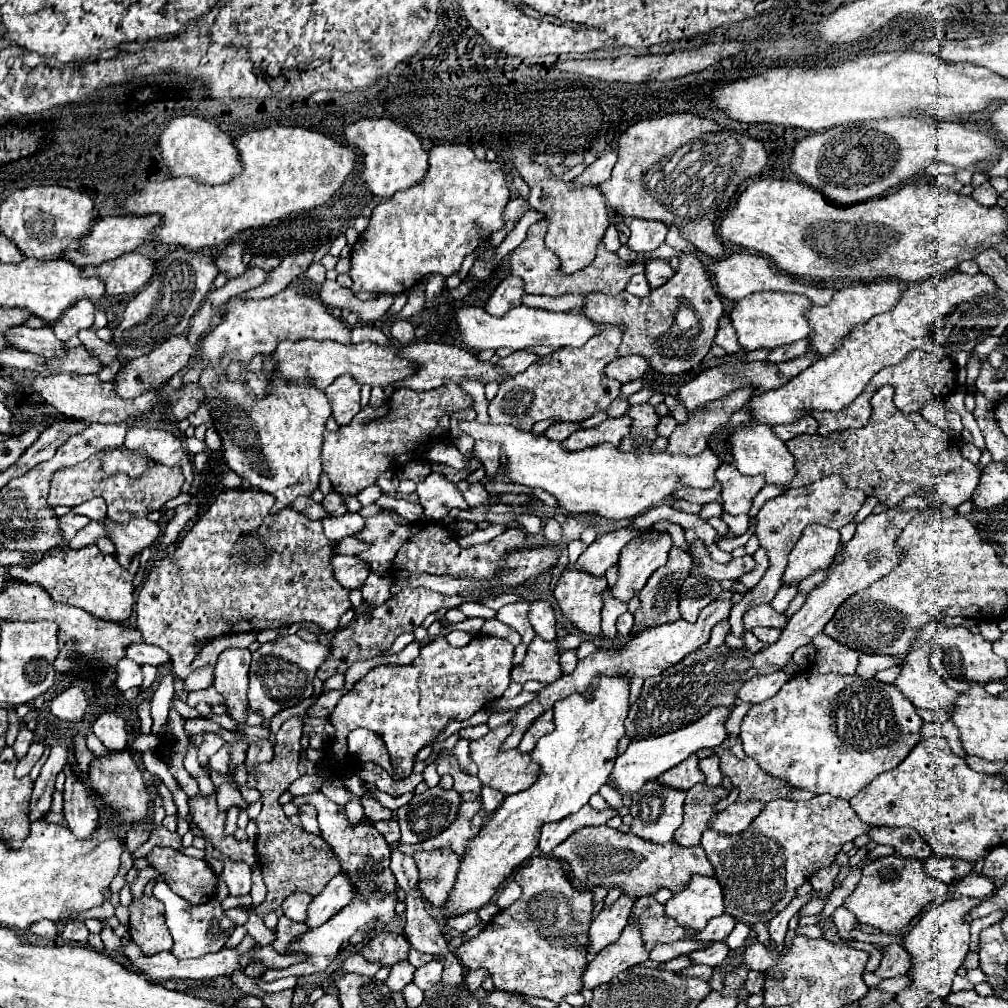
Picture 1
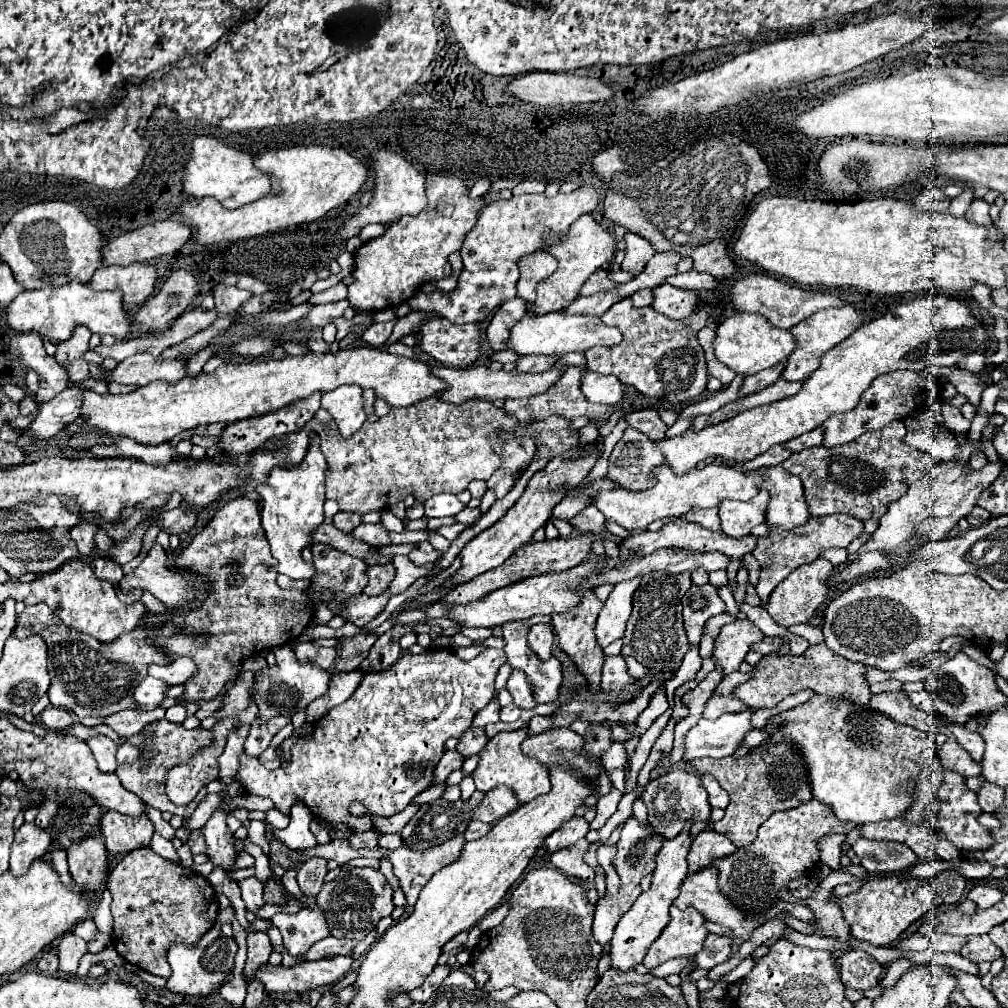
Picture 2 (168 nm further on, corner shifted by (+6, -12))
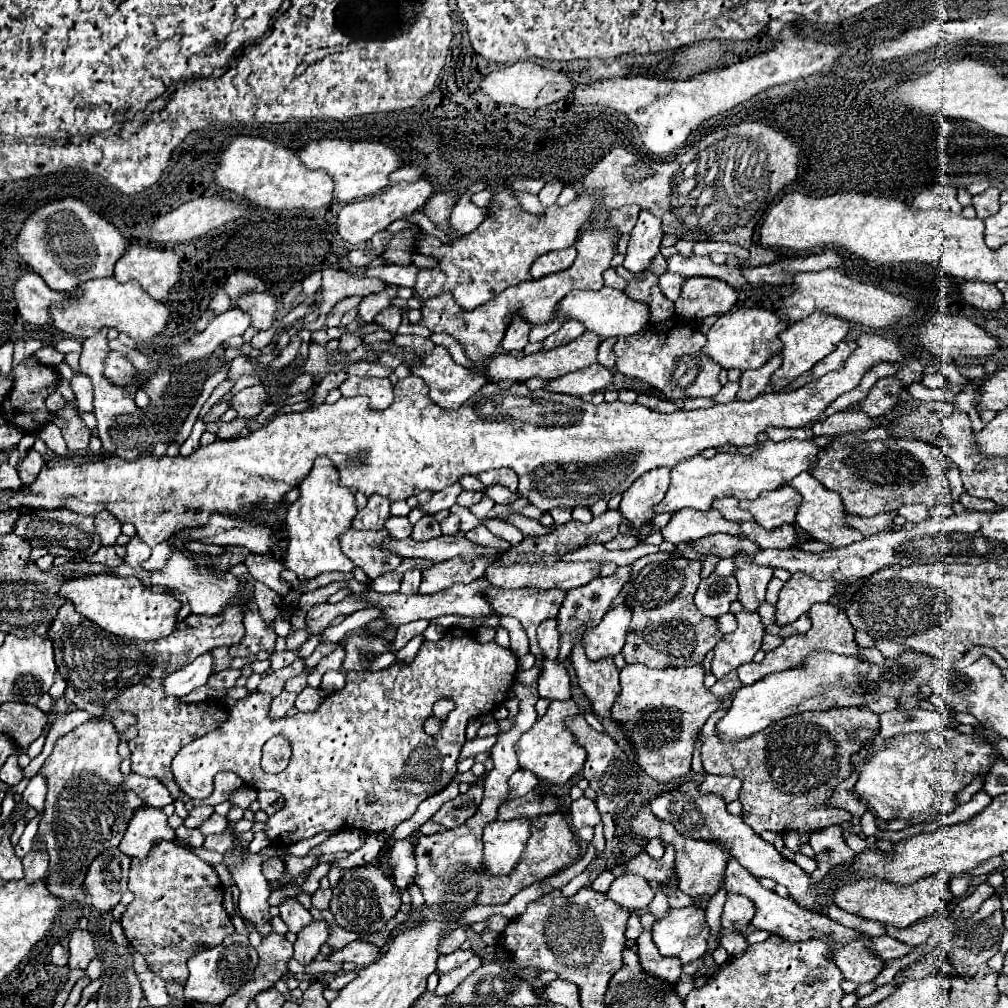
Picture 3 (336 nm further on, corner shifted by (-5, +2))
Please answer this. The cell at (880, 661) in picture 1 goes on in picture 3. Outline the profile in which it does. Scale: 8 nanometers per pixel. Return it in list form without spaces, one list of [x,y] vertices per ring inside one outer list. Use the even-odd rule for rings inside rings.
[[[815,603],[809,613],[811,617],[811,623],[813,627],[805,633],[805,635],[793,635],[793,637],[787,637],[777,649],[769,651],[765,655],[765,659],[761,663],[745,663],[741,667],[737,667],[737,675],[741,679],[741,683],[755,683],[759,679],[763,679],[765,675],[769,673],[775,673],[775,671],[787,671],[787,669],[793,669],[793,667],[799,667],[807,661],[807,657],[815,651],[831,651],[831,653],[837,653],[837,655],[849,655],[849,657],[861,657],[859,653],[859,647],[855,641],[855,629],[849,622],[843,607],[839,605],[833,605],[833,603]]]

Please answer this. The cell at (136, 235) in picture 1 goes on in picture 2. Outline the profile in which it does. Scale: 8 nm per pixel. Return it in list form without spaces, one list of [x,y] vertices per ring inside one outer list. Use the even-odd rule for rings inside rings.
[[[166,219],[166,221],[154,221],[148,223],[136,231],[124,233],[112,241],[108,241],[104,245],[104,265],[130,265],[134,261],[152,261],[164,255],[174,255],[180,251],[180,247],[184,243],[188,243],[192,237],[192,229],[182,223],[182,221],[174,221],[174,219]]]

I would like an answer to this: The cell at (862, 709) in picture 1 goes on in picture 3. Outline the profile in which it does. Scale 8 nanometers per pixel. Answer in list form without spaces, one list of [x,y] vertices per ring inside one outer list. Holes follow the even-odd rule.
[[[937,729],[925,733],[899,733],[889,739],[877,735],[875,741],[863,743],[863,749],[851,755],[851,765],[857,771],[859,779],[855,783],[855,793],[867,803],[867,807],[883,821],[891,819],[911,819],[913,823],[929,823],[947,815],[955,809],[955,793],[973,781],[975,775],[985,775],[991,765],[991,749],[983,745],[977,735],[963,735],[957,729]],[[881,745],[883,749],[873,751]]]

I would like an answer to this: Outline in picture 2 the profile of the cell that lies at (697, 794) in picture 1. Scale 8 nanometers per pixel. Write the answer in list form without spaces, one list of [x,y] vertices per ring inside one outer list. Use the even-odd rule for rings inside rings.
[[[690,827],[684,829],[684,833],[680,837],[666,839],[662,843],[662,849],[656,855],[656,869],[654,869],[654,877],[652,877],[652,887],[648,891],[640,893],[640,897],[630,907],[630,911],[626,911],[616,925],[616,931],[612,937],[612,949],[610,949],[614,969],[632,971],[638,963],[642,963],[650,945],[660,937],[664,927],[670,923],[668,909],[670,909],[672,901],[678,897],[680,885],[688,873],[688,863],[686,863],[688,849],[690,849]]]

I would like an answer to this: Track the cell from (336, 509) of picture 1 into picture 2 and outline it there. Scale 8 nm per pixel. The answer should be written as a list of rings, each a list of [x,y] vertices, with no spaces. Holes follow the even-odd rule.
[[[340,511],[340,513],[334,515],[332,523],[336,523],[336,527],[340,531],[344,531],[344,533],[352,533],[352,529],[362,523],[362,515],[358,515],[358,513],[342,513]]]

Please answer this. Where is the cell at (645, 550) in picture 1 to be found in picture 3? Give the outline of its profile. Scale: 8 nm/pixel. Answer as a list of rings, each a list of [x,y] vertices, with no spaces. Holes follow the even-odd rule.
[[[619,603],[613,609],[609,609],[603,621],[583,639],[587,657],[597,661],[603,657],[617,655],[625,645],[629,623],[631,623],[631,609],[627,609],[627,605]]]

